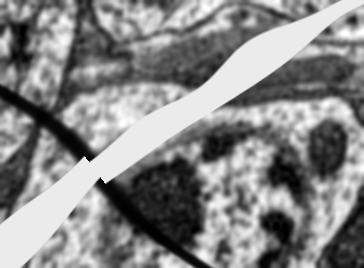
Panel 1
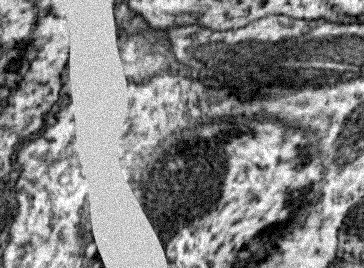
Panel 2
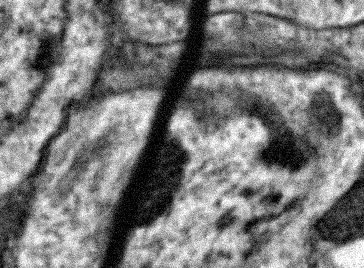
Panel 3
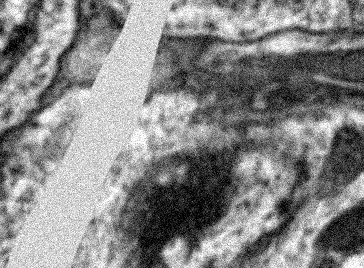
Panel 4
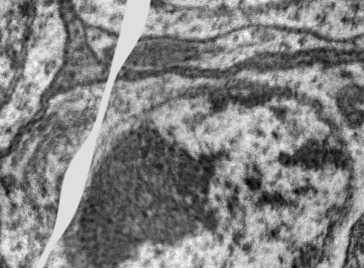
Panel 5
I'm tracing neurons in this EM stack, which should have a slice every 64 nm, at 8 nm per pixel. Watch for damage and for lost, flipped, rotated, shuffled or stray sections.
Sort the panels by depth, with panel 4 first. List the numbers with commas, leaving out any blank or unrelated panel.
4, 2, 1, 3, 5

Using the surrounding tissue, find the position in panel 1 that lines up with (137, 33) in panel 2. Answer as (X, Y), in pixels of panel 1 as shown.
(103, 44)

